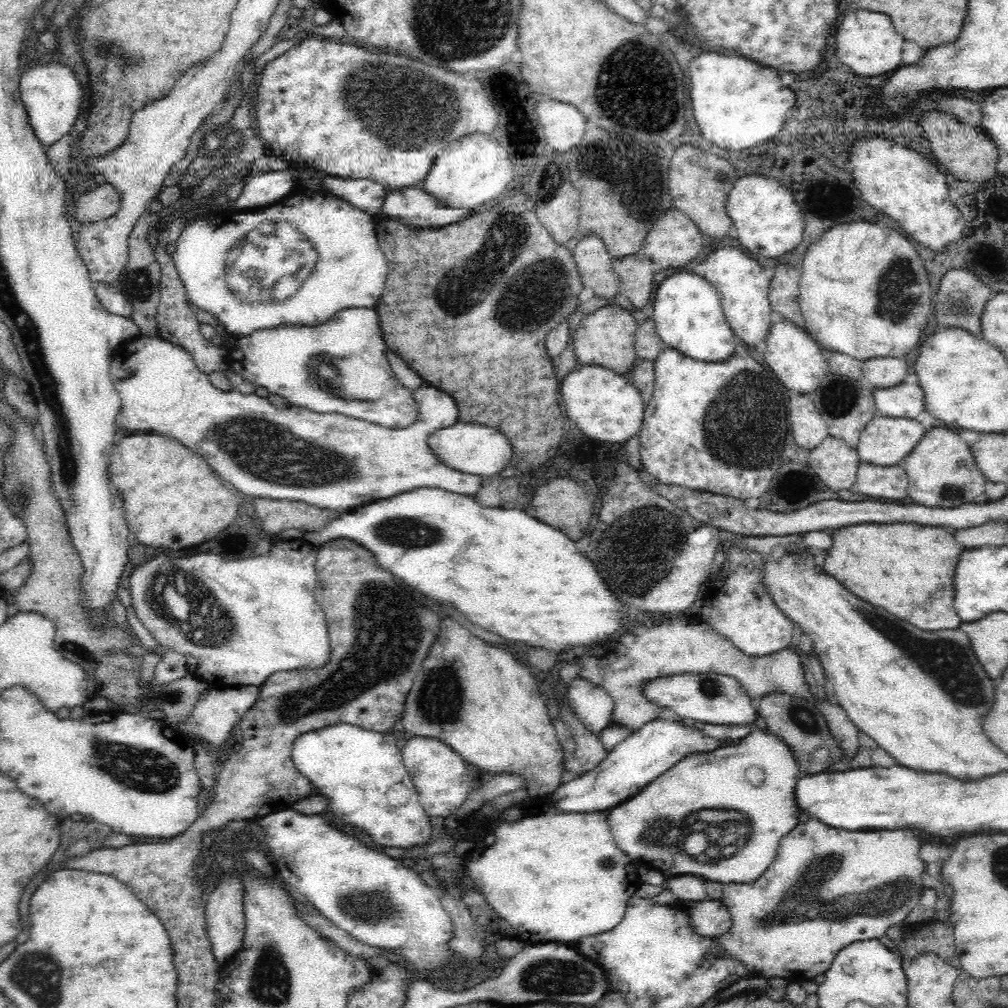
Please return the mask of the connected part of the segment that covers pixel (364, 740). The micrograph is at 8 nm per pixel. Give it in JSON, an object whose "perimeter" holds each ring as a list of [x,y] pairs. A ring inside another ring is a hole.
{"perimeter":[[[337,724],[316,731],[304,732],[295,741],[291,760],[297,772],[313,784],[314,792],[328,800],[328,810],[344,822],[360,824],[360,832],[366,832],[380,846],[412,848],[428,842],[432,830],[429,816],[419,804],[414,783],[404,767],[396,738],[390,734],[362,730],[352,724]],[[394,784],[404,784],[411,798],[404,806],[392,806],[386,792]]]}

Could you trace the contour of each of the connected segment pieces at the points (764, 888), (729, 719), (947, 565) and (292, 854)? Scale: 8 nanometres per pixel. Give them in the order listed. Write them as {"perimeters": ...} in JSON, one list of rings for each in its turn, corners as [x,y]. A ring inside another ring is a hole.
{"perimeters":[[[[818,819],[808,820],[805,823],[798,823],[794,828],[792,828],[790,832],[788,832],[788,834],[786,834],[786,836],[783,836],[783,838],[780,839],[778,850],[776,850],[775,859],[772,860],[772,864],[770,864],[770,866],[766,868],[766,871],[759,877],[759,879],[749,884],[729,883],[723,885],[723,896],[720,900],[723,902],[724,905],[727,906],[727,909],[730,911],[733,925],[732,928],[729,929],[728,933],[724,933],[722,936],[719,936],[718,938],[716,938],[716,941],[725,951],[727,951],[726,956],[732,955],[733,958],[741,960],[742,963],[745,963],[745,968],[747,969],[748,974],[751,974],[752,976],[755,976],[757,974],[760,974],[760,976],[765,977],[778,976],[778,978],[784,978],[787,980],[792,980],[801,983],[803,981],[812,980],[815,976],[818,976],[818,974],[823,974],[824,971],[827,971],[828,968],[830,968],[830,964],[832,964],[832,960],[834,960],[834,957],[845,946],[863,940],[881,939],[886,941],[886,932],[888,932],[889,928],[898,925],[904,926],[904,924],[906,924],[905,920],[908,916],[908,913],[913,908],[916,908],[917,904],[920,904],[920,899],[923,895],[923,890],[926,889],[926,887],[923,885],[922,876],[924,876],[924,873],[930,869],[928,868],[928,866],[926,866],[926,864],[922,860],[922,857],[918,855],[918,852],[920,852],[920,848],[920,842],[918,842],[918,840],[916,840],[914,836],[908,836],[908,834],[906,834],[904,830],[846,831],[844,829],[828,826],[827,824],[822,823],[822,821]]],[[[704,673],[672,675],[651,680],[643,687],[643,695],[680,720],[692,719],[706,724],[732,724],[749,726],[756,718],[757,710],[752,707],[751,698],[744,687],[731,676]]],[[[864,523],[851,527],[833,529],[832,548],[827,551],[821,572],[835,577],[844,588],[852,594],[868,600],[872,606],[882,606],[890,614],[906,620],[922,630],[944,630],[944,628],[958,628],[960,618],[952,608],[954,598],[954,566],[958,564],[958,556],[962,554],[964,546],[954,542],[952,535],[942,527],[918,526],[918,524],[896,523]]],[[[284,810],[284,812],[271,813],[266,816],[263,816],[259,819],[260,830],[264,835],[264,839],[269,848],[270,852],[273,854],[273,864],[275,865],[276,875],[282,878],[284,884],[293,894],[302,894],[308,902],[312,903],[312,906],[321,912],[324,918],[330,919],[336,926],[345,930],[352,938],[360,940],[368,946],[374,946],[374,948],[394,948],[398,950],[400,946],[400,956],[408,960],[408,967],[414,966],[417,972],[436,972],[440,970],[440,966],[448,966],[452,964],[452,951],[447,947],[447,942],[452,938],[452,921],[448,912],[443,907],[441,903],[439,893],[437,892],[436,887],[431,887],[425,883],[421,876],[417,874],[410,866],[399,863],[399,859],[395,859],[391,856],[388,856],[384,852],[374,850],[366,840],[360,840],[359,836],[356,833],[348,833],[340,827],[336,827],[334,824],[330,824],[328,820],[322,818],[323,814],[314,814],[314,815],[304,815],[294,810]]]]}

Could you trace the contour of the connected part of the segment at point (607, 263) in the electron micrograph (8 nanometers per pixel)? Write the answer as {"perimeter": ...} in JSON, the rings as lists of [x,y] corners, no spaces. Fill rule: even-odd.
{"perimeter":[[[598,235],[584,236],[572,251],[585,291],[600,298],[617,294],[621,280],[614,271],[612,257]]]}

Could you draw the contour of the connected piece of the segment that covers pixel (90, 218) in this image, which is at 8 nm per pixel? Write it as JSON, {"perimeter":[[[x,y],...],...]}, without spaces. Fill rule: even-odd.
{"perimeter":[[[102,182],[74,203],[74,216],[78,222],[93,223],[114,216],[121,207],[121,194],[110,183]]]}

